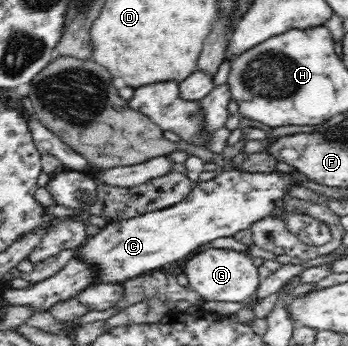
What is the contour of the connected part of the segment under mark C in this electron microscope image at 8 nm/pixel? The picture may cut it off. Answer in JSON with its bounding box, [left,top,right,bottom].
[77,169,307,284]

